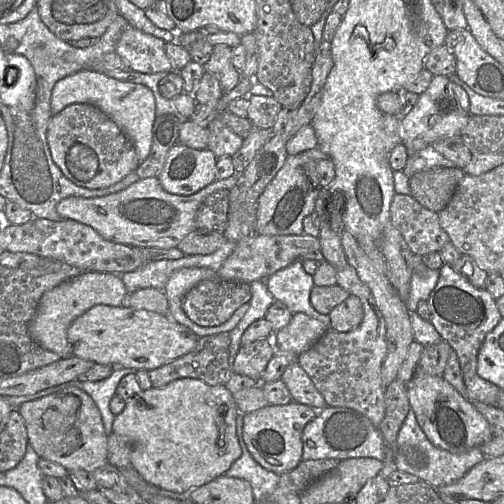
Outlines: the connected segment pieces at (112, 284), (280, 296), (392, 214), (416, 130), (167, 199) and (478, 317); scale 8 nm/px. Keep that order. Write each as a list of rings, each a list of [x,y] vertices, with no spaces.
[[[83,272],[51,288],[41,296],[37,310],[29,323],[28,332],[44,349],[58,354],[60,358],[70,358],[73,351],[67,338],[67,330],[71,323],[95,305],[122,306],[127,294],[120,275],[108,272]]]
[[[296,260],[289,264],[287,267],[276,271],[275,273],[267,277],[264,282],[274,299],[281,301],[292,314],[304,313],[312,318],[321,321],[329,329],[331,329],[331,321],[329,315],[317,312],[311,305],[310,293],[315,285],[313,282],[313,276],[306,273],[302,266],[301,260]]]
[[[394,194],[389,206],[389,218],[417,256],[439,253],[450,242],[440,226],[438,214],[420,205],[411,195]]]
[[[433,76],[427,89],[418,96],[414,107],[408,112],[403,112],[401,116],[399,125],[401,144],[405,146],[410,157],[437,140],[460,136],[470,117],[469,98],[465,90],[447,76]]]
[[[241,174],[215,180],[197,193],[181,196],[167,193],[157,177],[140,179],[126,189],[96,198],[71,196],[61,200],[56,211],[62,219],[70,219],[93,228],[102,238],[131,247],[176,248],[194,230],[195,216],[207,196],[219,190],[230,191],[240,182]]]
[[[444,264],[439,269],[438,282],[428,300],[431,313],[430,322],[443,340],[451,346],[460,362],[463,379],[477,375],[477,357],[486,337],[502,319],[496,302],[486,289],[474,287],[453,267]]]

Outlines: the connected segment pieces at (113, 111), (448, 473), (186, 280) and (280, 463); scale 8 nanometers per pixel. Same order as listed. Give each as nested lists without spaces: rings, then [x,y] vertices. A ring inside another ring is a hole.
[[[82,70],[59,80],[51,96],[52,115],[60,113],[71,104],[92,104],[104,112],[132,142],[139,163],[149,155],[152,146],[152,128],[156,119],[153,92],[144,85],[123,82],[108,77],[103,72]]]
[[[411,409],[399,429],[394,457],[396,470],[417,476],[420,481],[426,482],[434,488],[454,483],[484,459],[485,456],[479,447],[462,453],[451,453],[434,446],[417,423],[416,416]]]
[[[182,268],[171,275],[163,291],[168,300],[168,314],[165,317],[188,327],[198,337],[207,337],[233,330],[246,314],[250,304],[240,306],[231,318],[220,326],[203,327],[195,324],[185,314],[182,304],[185,295],[199,282],[216,278],[217,273],[208,268]]]
[[[292,401],[285,405],[268,405],[243,415],[243,439],[253,458],[264,468],[277,474],[290,471],[302,461],[302,433],[318,410]]]

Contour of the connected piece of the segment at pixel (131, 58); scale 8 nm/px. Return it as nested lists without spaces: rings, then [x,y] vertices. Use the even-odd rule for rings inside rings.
[[[128,25],[120,36],[116,53],[129,70],[143,74],[170,73],[173,66],[165,46],[164,40]]]

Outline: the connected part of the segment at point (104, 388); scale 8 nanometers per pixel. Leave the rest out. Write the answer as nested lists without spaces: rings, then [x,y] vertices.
[[[114,367],[112,373],[103,380],[91,382],[75,379],[65,384],[70,384],[83,390],[93,399],[100,411],[105,433],[108,436],[112,433],[112,425],[115,418],[109,408],[110,400],[115,395],[120,380],[127,374],[135,374],[135,371],[131,368]]]

